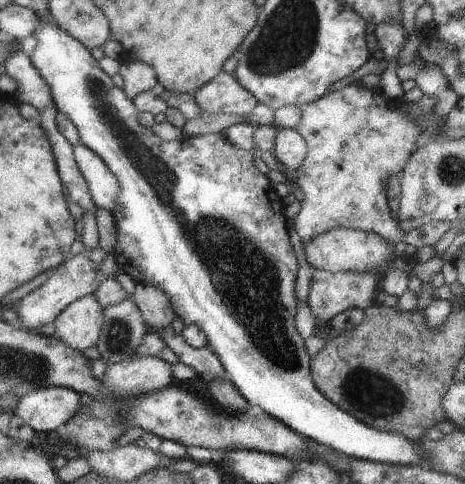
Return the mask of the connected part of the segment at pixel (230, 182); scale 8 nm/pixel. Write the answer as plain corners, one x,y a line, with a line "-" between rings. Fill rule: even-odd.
51,17
48,19
38,19
37,26
30,35
35,39
35,47
33,47
31,55
29,55
31,66
38,72
40,79
43,79
56,111
63,113
74,124
78,132
79,144
87,147
103,161
105,168
115,177
118,184
118,195
115,197
111,215
114,219
115,226
115,243
113,243
112,254
119,269
129,275
134,283
157,287
167,297
167,301
169,301
169,305
173,309
174,316
181,320
183,327
185,325
191,325
191,323
197,325
199,331
205,335
205,339
207,340
206,346
219,359
219,363
223,367
224,379
231,382
237,388
239,395
245,399
245,403
253,411
258,410
275,419
275,421
279,421
279,423
287,426
290,430
297,432
303,438
321,444
345,457
365,459
394,466
397,464
401,466
415,466
415,463
419,463
419,459
423,457
423,453
409,439
405,439
399,433
379,431
357,421
349,413
345,413
345,410
341,411
337,405
333,405
329,399
325,399
323,394
315,389
315,385
311,381
311,374
309,373
310,356
305,351
305,347
303,347
304,339
299,336
293,324
296,304
293,285
295,285
295,275
297,275
298,266
295,253
289,244
283,205
280,197
275,193
273,185
269,184
266,175
262,175
255,168
253,164
253,151
236,147
231,141
228,141
228,138
222,132
214,132
198,136
197,138
183,136
180,140
161,140
149,128
143,128
139,125
137,122
138,112
133,106
132,101
127,99
121,89
114,88
110,76
99,70
95,59
91,57
89,51
81,43
78,43
73,37
65,33
65,31
62,31

